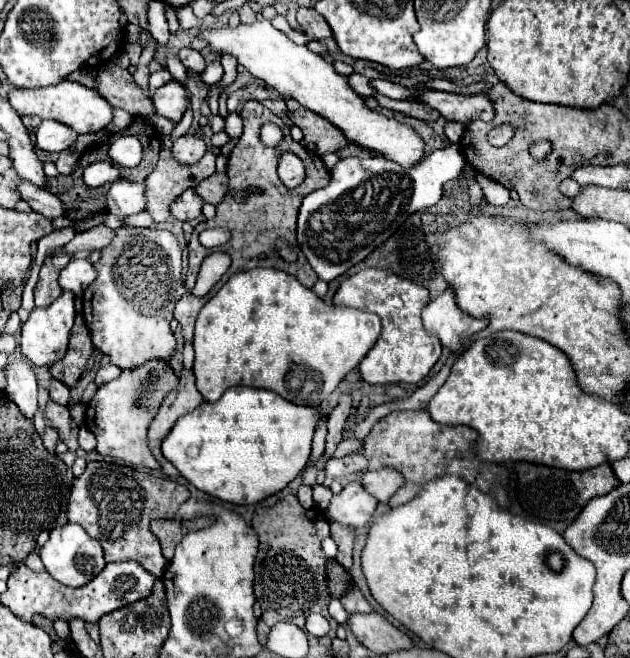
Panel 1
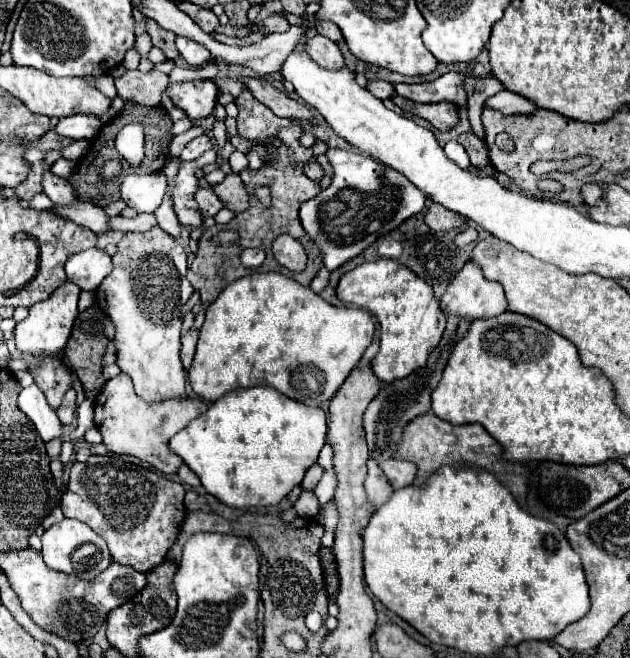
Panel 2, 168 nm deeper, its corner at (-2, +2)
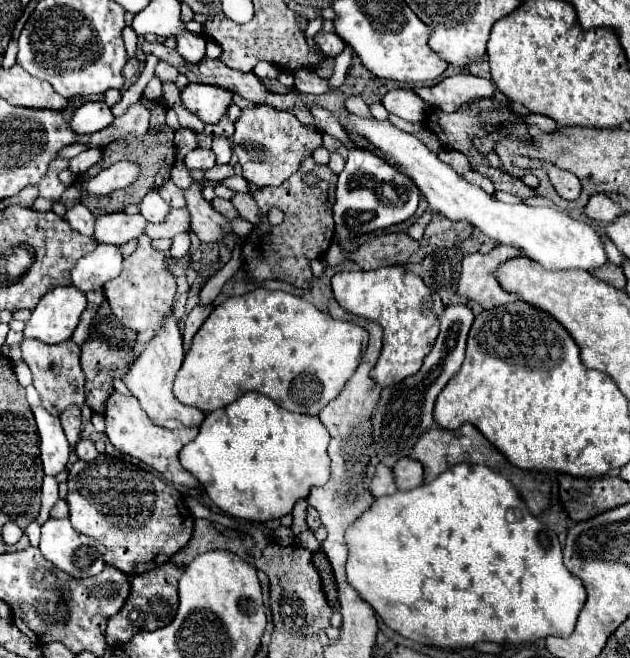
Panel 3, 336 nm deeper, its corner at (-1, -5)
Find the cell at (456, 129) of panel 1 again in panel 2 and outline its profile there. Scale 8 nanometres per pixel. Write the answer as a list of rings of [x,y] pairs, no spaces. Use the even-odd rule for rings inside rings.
[[[447,72],[433,82],[393,84],[395,92],[413,102],[451,102],[459,110],[467,108],[467,94],[461,88],[463,74]]]

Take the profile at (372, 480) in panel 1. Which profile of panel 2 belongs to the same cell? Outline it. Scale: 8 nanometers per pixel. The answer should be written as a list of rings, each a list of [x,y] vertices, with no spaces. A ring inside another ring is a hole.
[[[389,458],[385,462],[379,462],[379,468],[385,472],[385,476],[391,482],[391,488],[393,490],[399,490],[399,488],[409,486],[413,482],[415,470],[417,470],[413,462],[395,460],[395,458]]]

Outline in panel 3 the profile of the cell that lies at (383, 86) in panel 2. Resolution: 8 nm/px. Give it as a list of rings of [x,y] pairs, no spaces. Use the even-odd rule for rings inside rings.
[[[394,89],[394,91],[388,91],[384,95],[384,99],[382,99],[382,105],[390,113],[394,113],[394,115],[410,121],[410,123],[426,121],[428,113],[430,113],[430,107],[426,105],[426,101],[422,101],[412,89]]]

